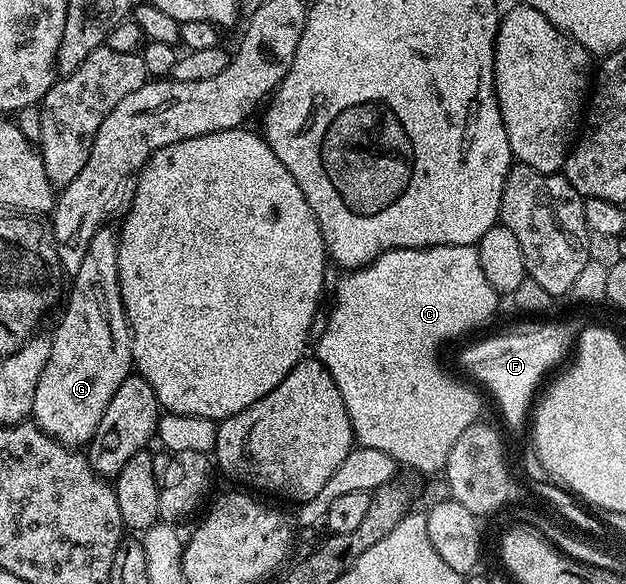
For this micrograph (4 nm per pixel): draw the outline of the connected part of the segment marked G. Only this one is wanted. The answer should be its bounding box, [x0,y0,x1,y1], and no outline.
[31,226,133,446]

